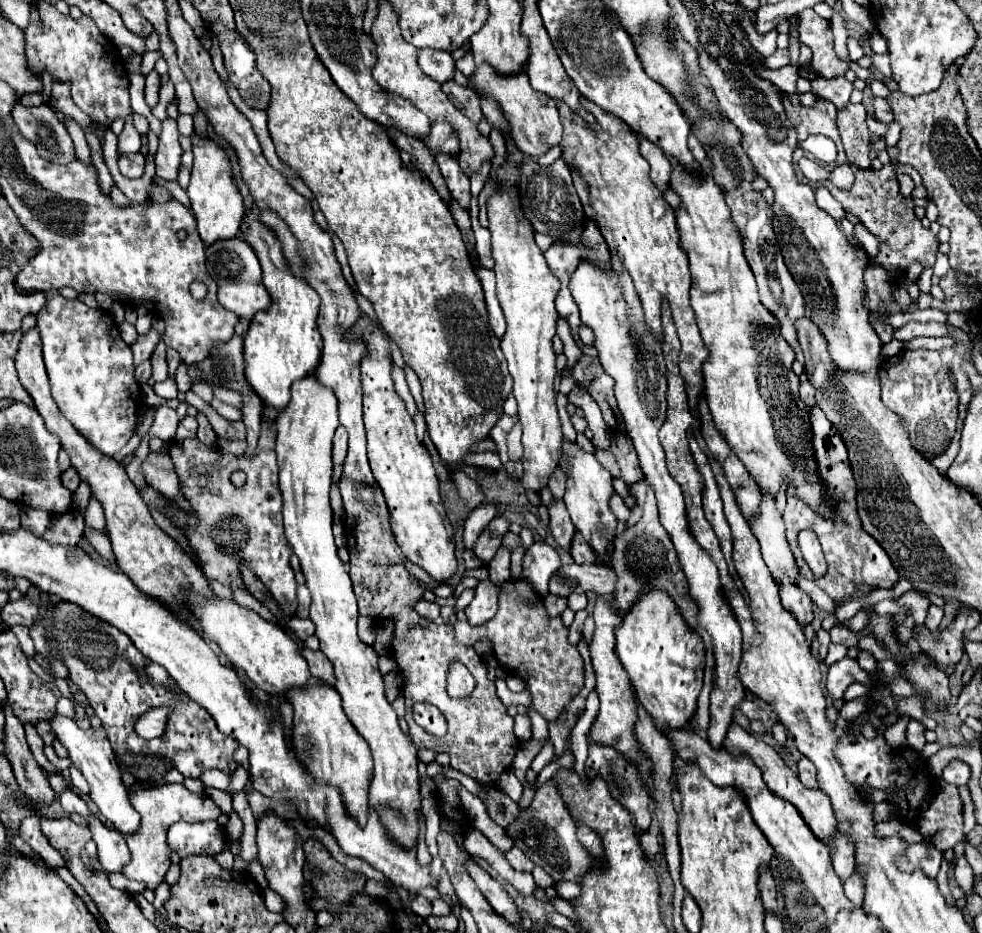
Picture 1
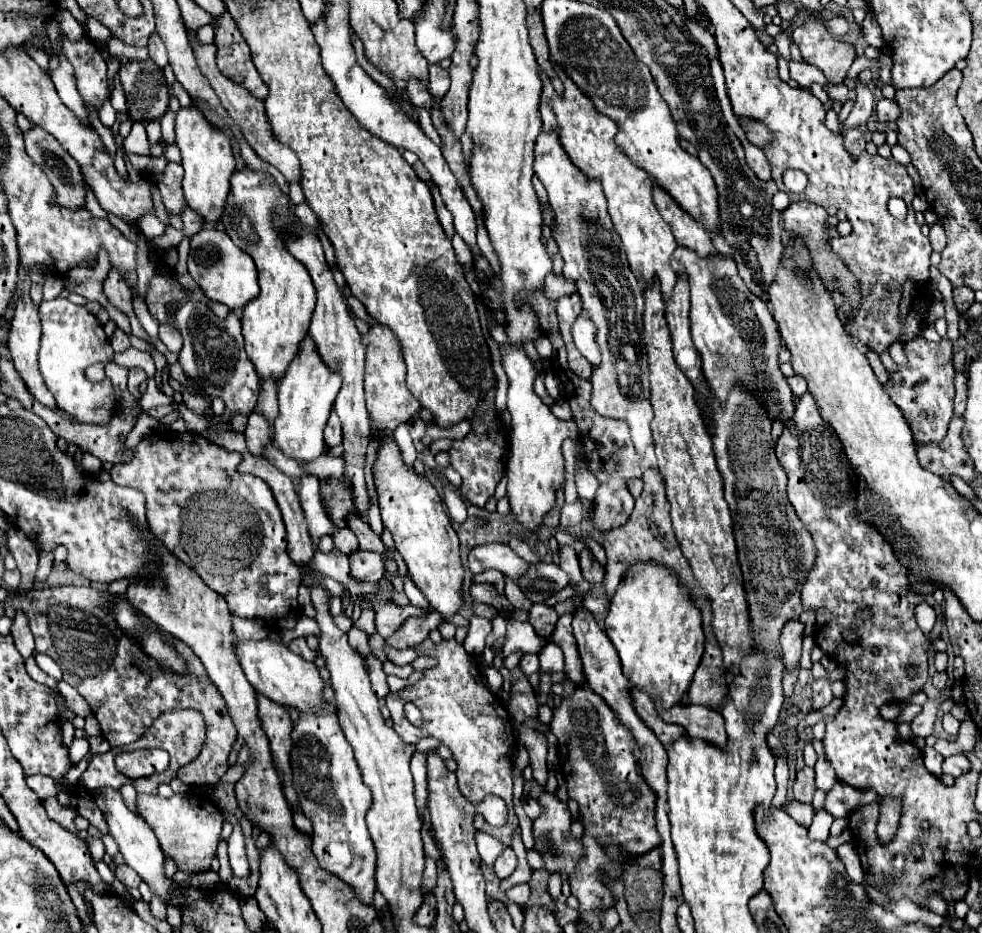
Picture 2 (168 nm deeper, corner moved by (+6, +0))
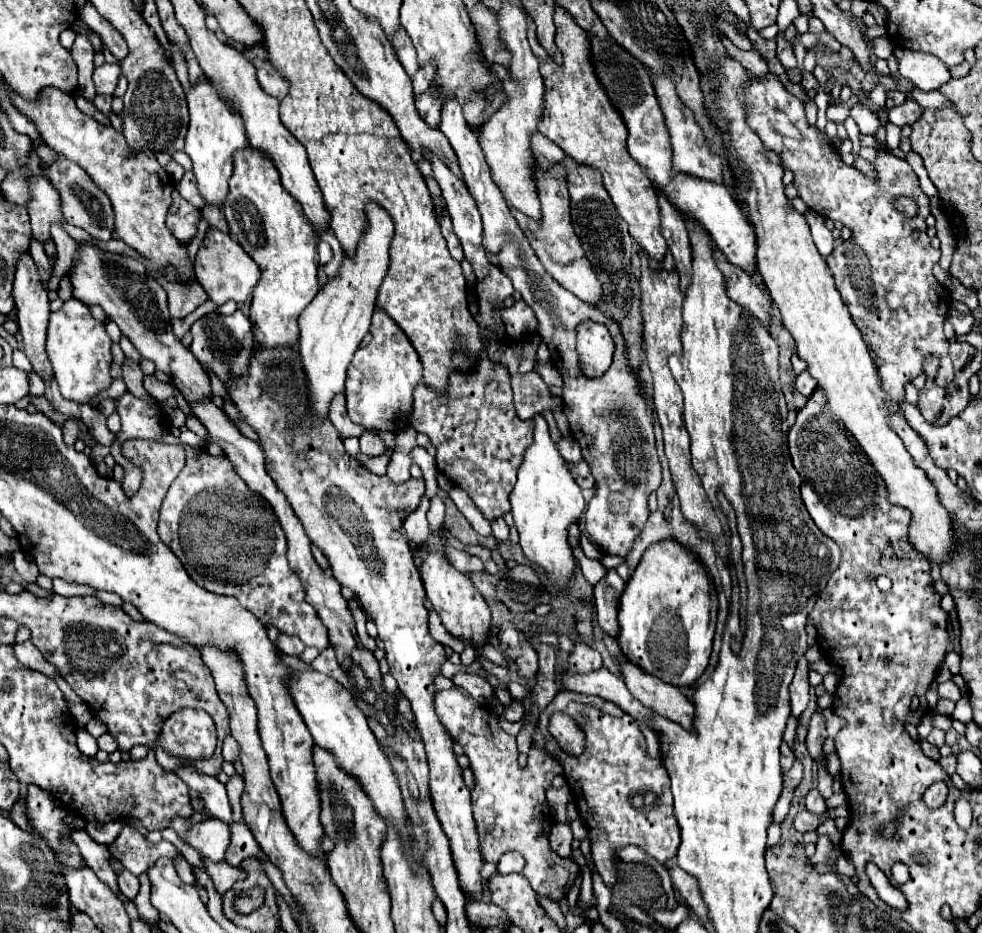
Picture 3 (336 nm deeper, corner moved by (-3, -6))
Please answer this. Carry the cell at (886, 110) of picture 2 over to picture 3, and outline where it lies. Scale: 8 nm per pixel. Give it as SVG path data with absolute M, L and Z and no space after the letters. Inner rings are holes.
M906 100L900 106L894 106L888 110L888 122L896 124L896 126L906 126L912 124L914 120L918 120L918 116L922 114L922 108L914 102L914 100Z

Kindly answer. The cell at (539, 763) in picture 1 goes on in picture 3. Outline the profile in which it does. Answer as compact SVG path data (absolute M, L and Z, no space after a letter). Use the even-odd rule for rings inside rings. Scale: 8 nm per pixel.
M608 570L606 576L594 584L594 602L596 602L596 612L598 612L598 626L610 634L618 634L618 604L620 596L624 592L624 580L616 574L616 570Z

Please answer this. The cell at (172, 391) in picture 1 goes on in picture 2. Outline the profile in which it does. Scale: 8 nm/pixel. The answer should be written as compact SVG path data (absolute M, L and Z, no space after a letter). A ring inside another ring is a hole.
M163 324L159 326L159 340L169 348L169 352L177 354L183 346L183 340L181 340L181 334L177 330L171 330L169 324Z

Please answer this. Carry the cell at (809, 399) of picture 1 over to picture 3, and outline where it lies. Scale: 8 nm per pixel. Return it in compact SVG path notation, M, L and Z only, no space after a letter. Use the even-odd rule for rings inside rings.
M804 370L802 374L798 374L798 378L796 378L796 388L798 388L798 392L802 394L802 396L810 396L814 390L816 390L816 382L814 382L814 378Z

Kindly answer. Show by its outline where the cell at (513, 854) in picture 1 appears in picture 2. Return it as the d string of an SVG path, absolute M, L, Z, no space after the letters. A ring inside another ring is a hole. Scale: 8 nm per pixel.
M505 848L501 852L501 856L493 864L495 876L497 878L507 878L507 876L511 876L515 872L515 868L517 868L517 856L515 856L513 848Z

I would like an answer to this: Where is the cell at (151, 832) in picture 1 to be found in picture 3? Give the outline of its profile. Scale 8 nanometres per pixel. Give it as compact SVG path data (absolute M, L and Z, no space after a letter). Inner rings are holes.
M174 818L170 828L180 836L182 842L190 844L200 856L210 862L224 862L230 846L230 826L218 818L204 822L192 822L190 818Z

